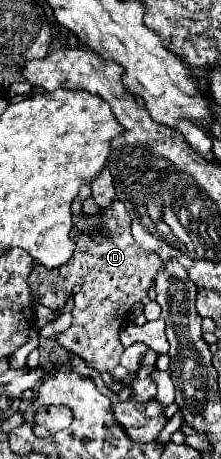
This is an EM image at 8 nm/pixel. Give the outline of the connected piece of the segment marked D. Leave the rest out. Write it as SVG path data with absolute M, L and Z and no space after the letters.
M120 200L100 210L98 216L72 214L72 232L76 245L72 258L56 270L32 270L28 286L36 300L50 310L62 310L68 300L74 300L74 310L70 312L72 324L56 336L56 342L94 370L110 372L118 366L124 352L118 334L126 322L126 314L134 304L142 302L164 262L158 254L146 252L136 244L130 234L130 216Z

